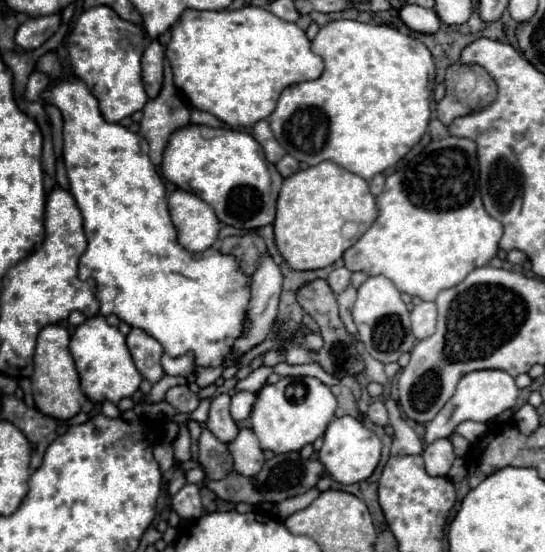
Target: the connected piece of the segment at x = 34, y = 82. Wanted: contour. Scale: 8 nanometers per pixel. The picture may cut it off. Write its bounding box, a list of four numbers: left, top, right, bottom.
[24,71,50,101]

